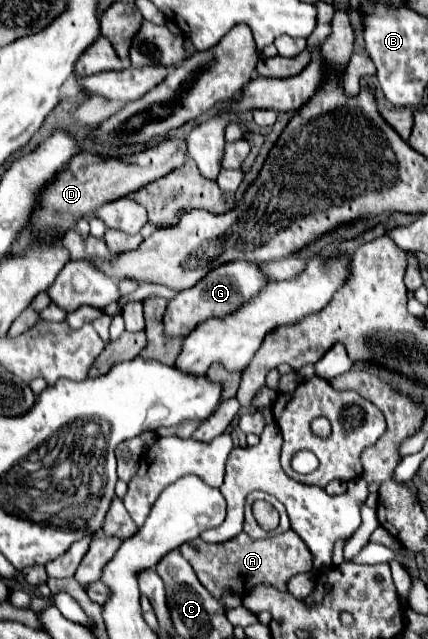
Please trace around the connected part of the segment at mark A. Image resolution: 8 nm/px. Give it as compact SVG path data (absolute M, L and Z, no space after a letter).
M245 531L225 543L205 543L203 539L187 541L179 547L181 555L191 563L201 585L217 599L223 601L223 593L249 595L259 585L271 585L279 591L287 591L287 581L299 573L311 571L311 553L295 531L279 533L273 539L251 539Z

